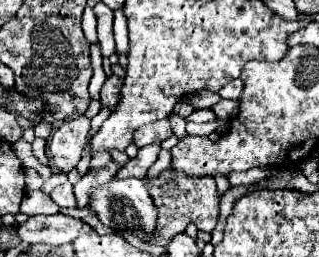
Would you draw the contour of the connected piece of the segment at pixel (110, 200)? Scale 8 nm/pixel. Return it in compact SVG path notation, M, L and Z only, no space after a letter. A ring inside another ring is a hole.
M161 150L157 162L149 168L147 176L143 180L137 178L127 178L127 180L111 180L103 186L97 186L91 196L89 196L89 206L97 214L99 222L109 226L109 228L119 228L129 234L153 234L155 232L155 222L157 222L157 208L149 196L149 180L155 180L159 172L171 168L171 152Z

